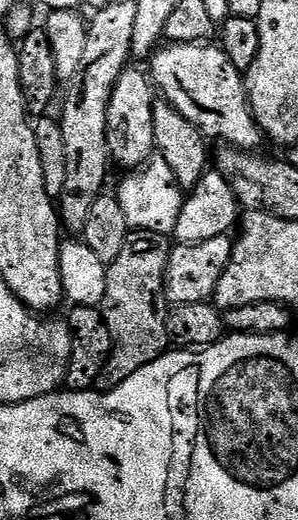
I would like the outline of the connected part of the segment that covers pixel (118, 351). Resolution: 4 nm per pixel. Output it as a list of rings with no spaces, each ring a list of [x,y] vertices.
[[[131,230],[124,249],[120,249],[120,257],[106,268],[107,293],[100,310],[108,325],[108,333],[112,333],[114,348],[110,350],[104,369],[100,369],[96,387],[101,392],[124,385],[132,373],[165,355],[171,346],[166,324],[168,300],[165,296],[166,262],[171,246],[171,240],[165,235]]]

